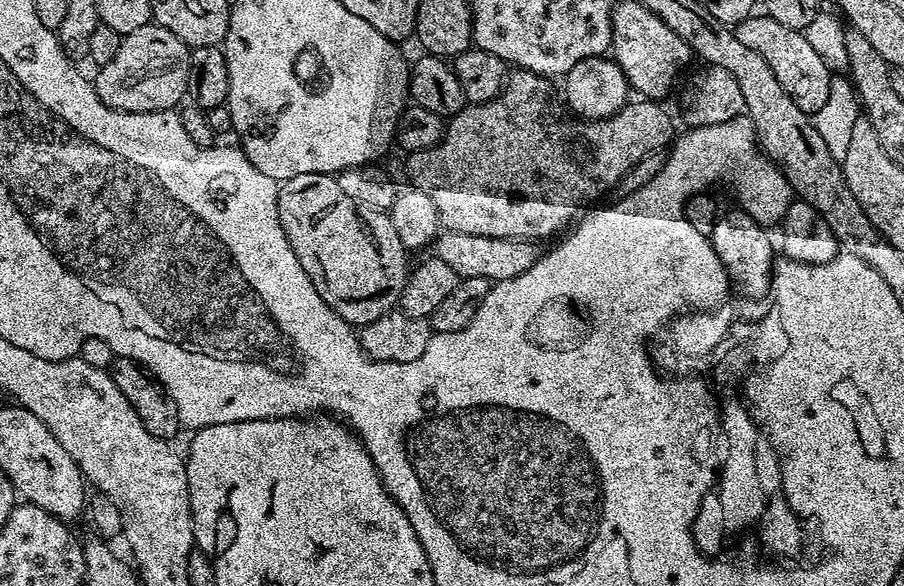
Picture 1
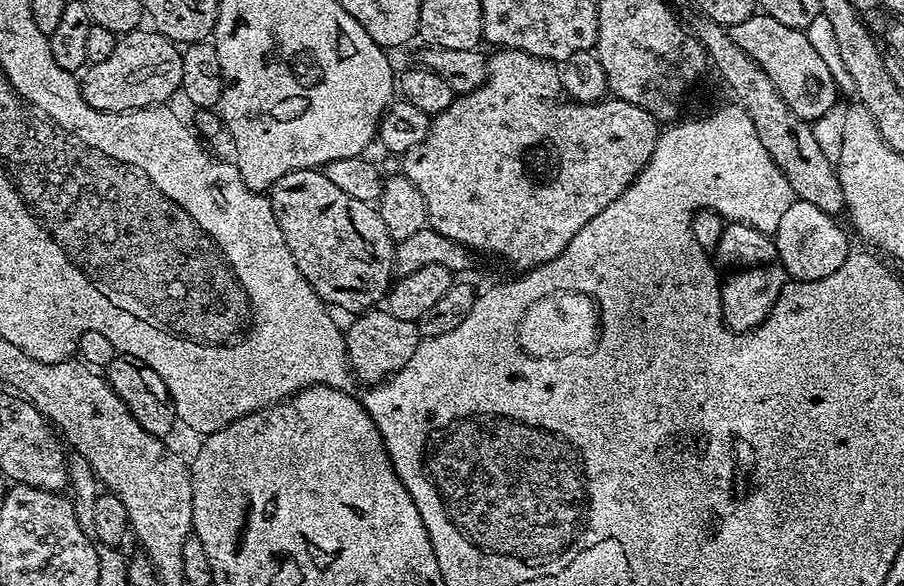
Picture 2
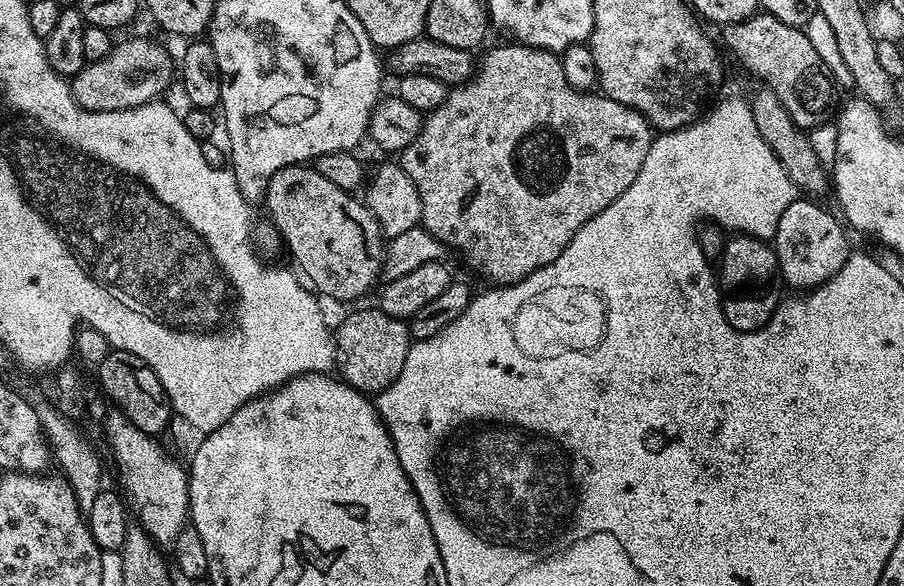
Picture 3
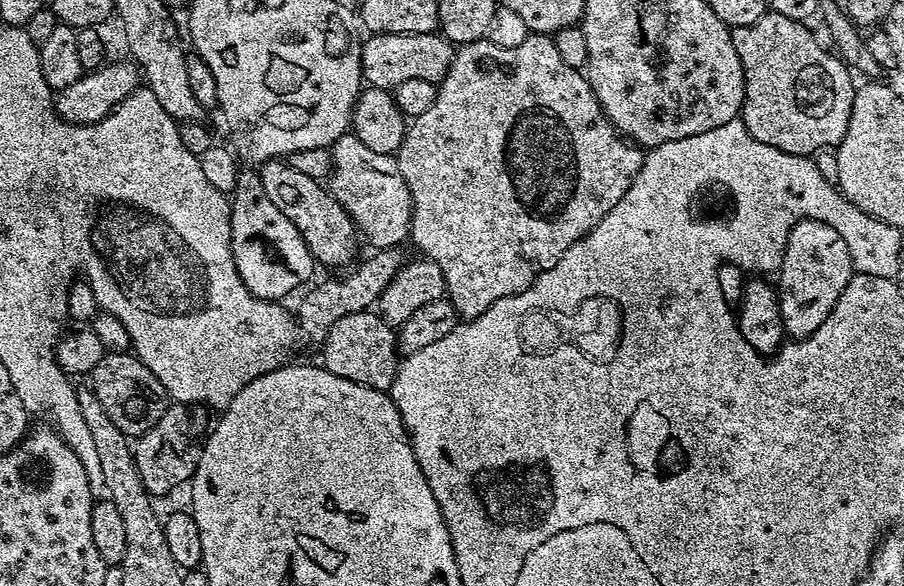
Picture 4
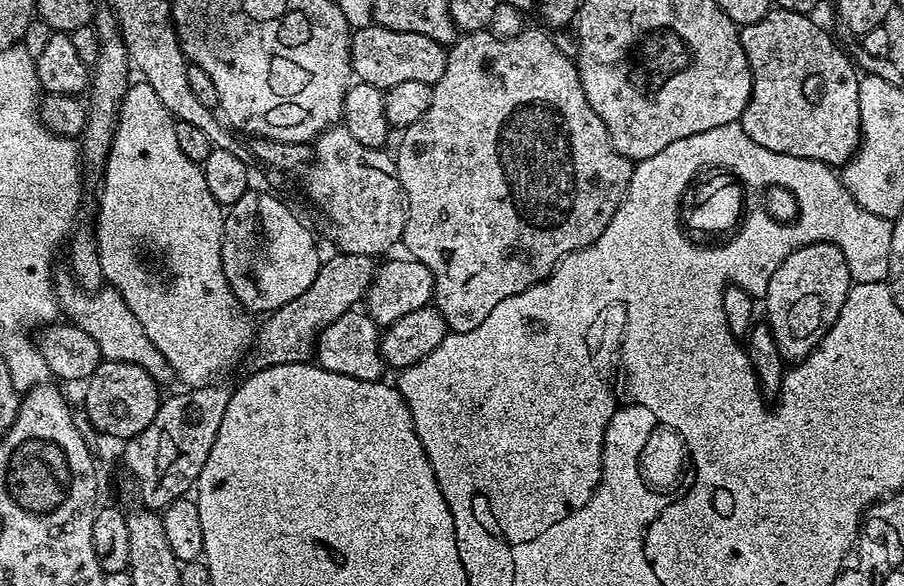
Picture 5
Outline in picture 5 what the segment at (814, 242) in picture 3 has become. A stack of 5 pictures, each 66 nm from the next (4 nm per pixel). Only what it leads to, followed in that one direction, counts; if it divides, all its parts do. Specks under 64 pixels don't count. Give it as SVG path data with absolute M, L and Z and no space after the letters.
M826 241L794 250L794 254L774 270L768 289L762 293L762 312L768 315L766 323L772 332L772 341L785 361L799 362L812 353L820 339L834 326L852 286L842 250Z

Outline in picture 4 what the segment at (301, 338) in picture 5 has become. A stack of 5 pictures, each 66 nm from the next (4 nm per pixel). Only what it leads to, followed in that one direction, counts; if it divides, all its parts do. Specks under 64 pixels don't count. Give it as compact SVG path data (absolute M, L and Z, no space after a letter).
M399 247L381 248L373 251L371 253L373 256L366 257L364 261L362 261L363 259L359 261L359 264L361 263L360 268L353 267L351 270L337 275L340 276L337 280L324 280L317 288L309 287L303 293L305 296L304 301L300 304L300 309L295 309L294 312L294 319L299 331L303 335L304 332L308 335L310 343L320 346L328 337L330 326L334 326L334 322L338 322L338 318L346 318L346 314L371 309L379 301L380 295L386 290L386 286L390 286L390 282L396 277L400 268L405 265L406 256L403 256L400 251Z

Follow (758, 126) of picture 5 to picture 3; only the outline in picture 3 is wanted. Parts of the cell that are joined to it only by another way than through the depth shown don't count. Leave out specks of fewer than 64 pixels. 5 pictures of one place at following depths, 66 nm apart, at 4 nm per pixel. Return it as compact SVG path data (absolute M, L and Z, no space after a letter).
M767 14L723 25L725 44L740 58L740 64L765 84L801 130L819 128L832 108L833 76L818 56L803 27L787 24Z

